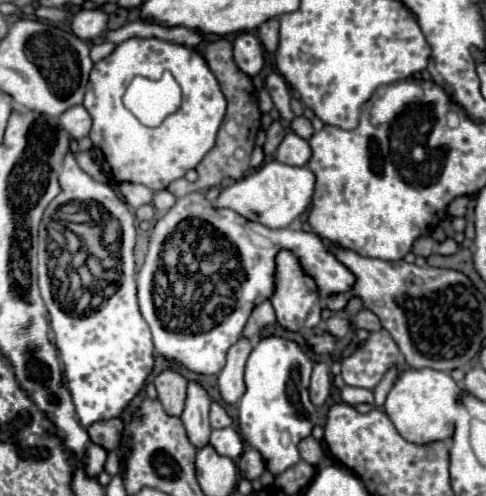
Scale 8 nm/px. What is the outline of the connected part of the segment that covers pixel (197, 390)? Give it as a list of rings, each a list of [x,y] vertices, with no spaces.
[[[190,380],[188,388],[186,388],[186,404],[184,404],[180,418],[186,426],[190,442],[196,448],[208,444],[208,434],[212,432],[210,422],[208,422],[210,404],[212,404],[212,400],[210,400],[208,392],[204,390],[204,386],[196,380]]]

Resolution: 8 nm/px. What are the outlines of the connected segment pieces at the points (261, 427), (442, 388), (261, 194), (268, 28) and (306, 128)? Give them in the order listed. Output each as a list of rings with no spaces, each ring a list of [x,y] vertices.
[[[282,336],[262,338],[248,356],[244,372],[246,392],[238,406],[240,432],[252,448],[260,450],[272,476],[282,474],[286,468],[300,460],[298,442],[306,438],[316,424],[316,408],[308,398],[312,368],[314,360],[308,356],[306,348]]]
[[[408,368],[404,370],[392,390],[386,396],[384,410],[396,430],[400,432],[402,438],[408,442],[424,444],[424,442],[434,442],[434,440],[446,440],[454,434],[454,422],[458,418],[458,408],[456,408],[456,398],[462,390],[458,384],[450,378],[448,372],[432,370],[432,368]]]
[[[272,160],[262,164],[254,174],[244,176],[242,180],[224,188],[220,196],[214,200],[214,206],[230,208],[250,222],[258,222],[264,224],[266,228],[278,230],[288,228],[292,220],[298,218],[308,208],[312,200],[312,190],[314,190],[314,174],[306,166],[298,168]]]
[[[272,18],[272,20],[266,20],[260,28],[258,28],[258,38],[260,42],[264,44],[264,48],[268,52],[274,52],[276,46],[278,46],[278,20]]]
[[[304,116],[294,118],[294,120],[290,122],[290,128],[292,128],[300,138],[304,138],[304,140],[308,140],[308,138],[314,134],[310,120],[308,120],[308,118],[304,118]]]

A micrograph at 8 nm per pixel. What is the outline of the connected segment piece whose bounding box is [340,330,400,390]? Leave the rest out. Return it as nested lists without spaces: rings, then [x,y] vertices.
[[[386,330],[370,332],[368,340],[356,348],[356,352],[350,358],[340,360],[342,362],[342,378],[350,386],[362,386],[362,388],[374,388],[384,372],[396,364],[400,352],[396,342],[392,342],[392,336]]]

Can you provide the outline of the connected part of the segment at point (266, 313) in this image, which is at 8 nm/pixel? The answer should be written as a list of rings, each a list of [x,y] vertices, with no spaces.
[[[264,300],[262,304],[258,304],[248,322],[246,322],[246,328],[244,328],[244,336],[246,338],[256,338],[260,334],[260,330],[266,326],[266,324],[272,324],[276,322],[276,314],[274,314],[274,308],[270,304],[270,300]]]

